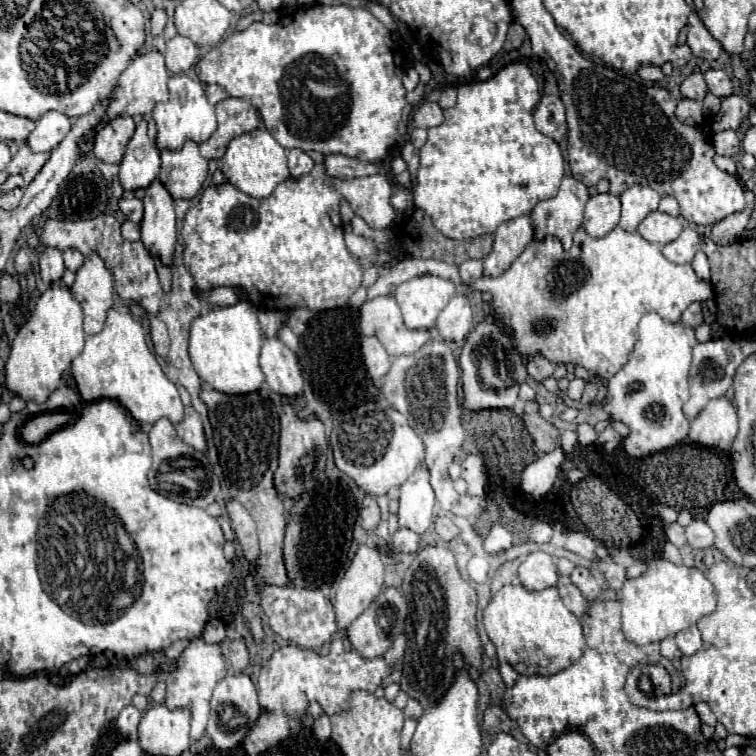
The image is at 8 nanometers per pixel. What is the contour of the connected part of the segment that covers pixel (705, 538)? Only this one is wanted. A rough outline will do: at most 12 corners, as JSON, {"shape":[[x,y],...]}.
{"shape":[[692,519],[686,541],[694,549],[708,549],[714,533],[704,519]]}

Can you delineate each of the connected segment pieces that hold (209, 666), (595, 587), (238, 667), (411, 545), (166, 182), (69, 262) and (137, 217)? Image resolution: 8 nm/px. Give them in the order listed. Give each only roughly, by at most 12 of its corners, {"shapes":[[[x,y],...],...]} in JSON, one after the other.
{"shapes":[[[192,639],[166,675],[168,709],[206,733],[210,697],[226,675],[220,643]],[[576,567],[570,581],[588,597],[598,599],[600,581],[590,569]],[[244,641],[230,643],[230,663],[236,673],[248,667],[250,653]],[[410,529],[394,533],[394,549],[400,553],[416,551],[420,535]],[[194,141],[162,151],[160,183],[192,199],[208,175]],[[78,249],[64,251],[64,265],[76,273],[84,263],[84,255]],[[124,197],[120,209],[130,221],[142,221],[142,201]]]}

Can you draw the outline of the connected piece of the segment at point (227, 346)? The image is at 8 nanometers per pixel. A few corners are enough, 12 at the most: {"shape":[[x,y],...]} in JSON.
{"shape":[[250,301],[190,327],[198,377],[220,393],[268,389]]}

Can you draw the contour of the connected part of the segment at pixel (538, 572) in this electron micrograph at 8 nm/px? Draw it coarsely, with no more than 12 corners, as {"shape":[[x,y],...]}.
{"shape":[[542,551],[518,567],[518,581],[528,591],[558,583],[554,557]]}

